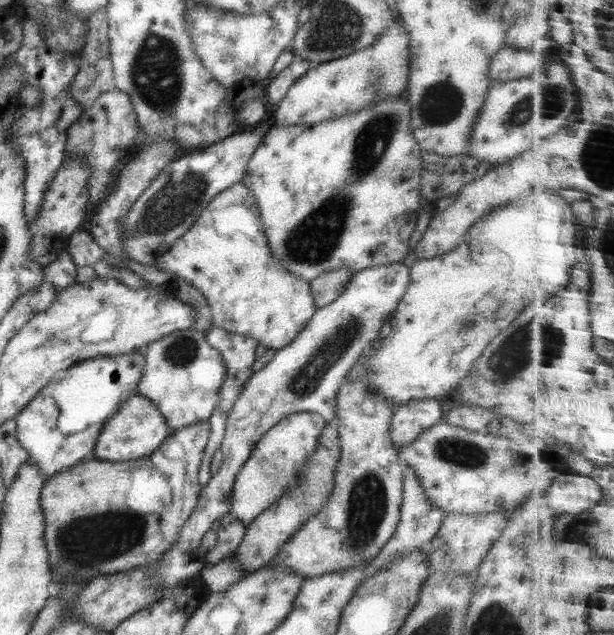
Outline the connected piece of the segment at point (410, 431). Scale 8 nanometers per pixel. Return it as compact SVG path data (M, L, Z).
M420 399L396 407L389 429L396 448L413 444L415 439L435 423L442 421L442 406L435 399Z

